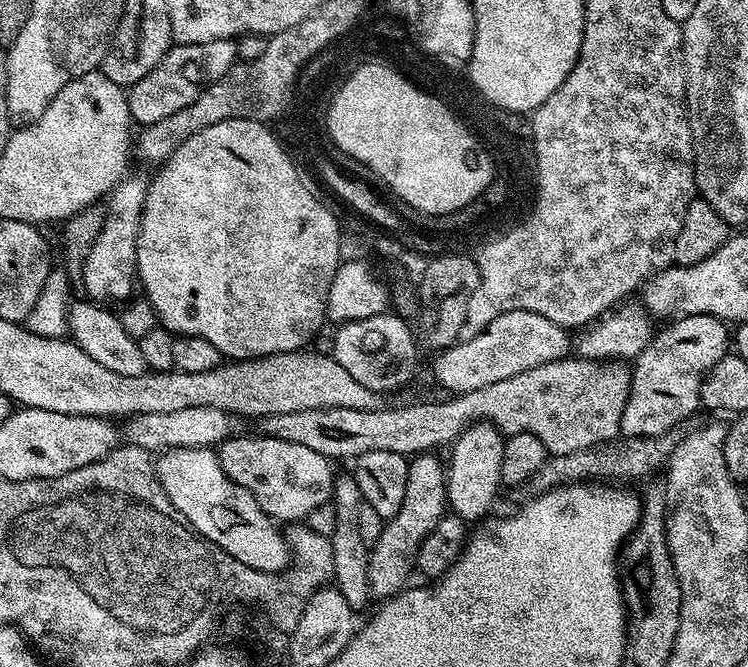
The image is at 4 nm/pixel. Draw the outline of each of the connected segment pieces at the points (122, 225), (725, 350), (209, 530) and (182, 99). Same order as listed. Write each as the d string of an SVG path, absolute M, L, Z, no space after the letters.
M125 175L107 197L106 222L102 222L102 234L98 234L98 242L90 246L90 254L86 254L84 292L96 302L127 301L133 295L132 287L135 289L138 284L138 230L142 222L142 206L146 202L149 177L132 175Z
M682 316L673 324L676 325L665 336L653 338L634 361L630 394L626 398L620 423L624 436L664 438L671 428L690 419L696 408L701 407L700 387L704 376L724 356L729 355L730 328L716 316Z
M174 448L155 457L154 471L166 498L186 518L195 532L214 542L238 562L259 572L282 572L289 567L290 553L283 531L258 506L256 499L222 470L220 457L212 448Z
M235 39L176 44L168 49L162 62L158 62L158 66L154 66L154 70L150 70L146 78L127 89L128 109L133 121L140 126L153 124L177 110L183 110L185 106L190 106L190 102L194 102L194 98L198 98L198 94L218 82L222 74L230 71L237 62Z

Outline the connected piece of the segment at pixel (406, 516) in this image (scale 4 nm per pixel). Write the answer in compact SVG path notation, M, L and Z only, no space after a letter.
M433 453L414 456L408 465L405 497L394 518L385 521L382 534L369 549L368 584L378 600L391 599L404 590L415 571L417 552L426 534L438 524L447 511L447 471Z

